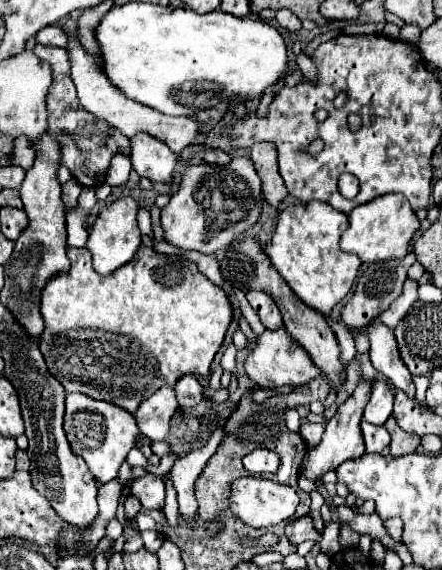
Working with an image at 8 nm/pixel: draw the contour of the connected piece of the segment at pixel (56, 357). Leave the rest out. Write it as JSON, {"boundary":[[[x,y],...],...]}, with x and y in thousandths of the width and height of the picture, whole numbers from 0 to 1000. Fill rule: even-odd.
{"boundary":[[[154,435],[154,453],[158,474],[118,484],[90,519],[90,551],[104,572],[90,589],[90,618],[113,656],[149,688],[186,688],[308,723],[312,709],[348,691],[353,681],[394,677],[416,656],[471,660],[520,568],[525,540],[516,516],[457,484],[443,463],[353,442],[344,449],[312,449],[249,484],[231,484],[213,477],[199,435]]]}

